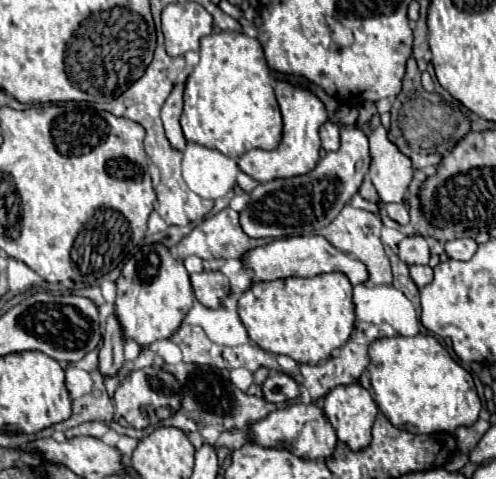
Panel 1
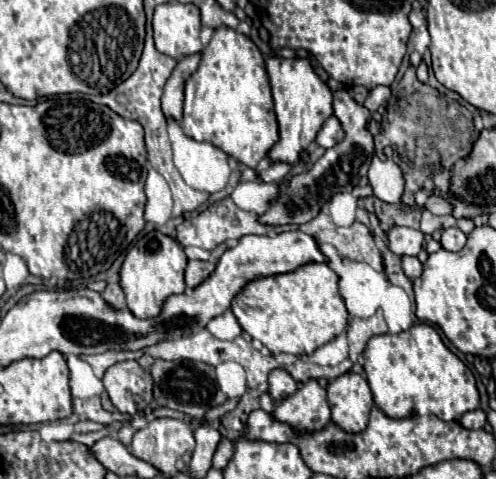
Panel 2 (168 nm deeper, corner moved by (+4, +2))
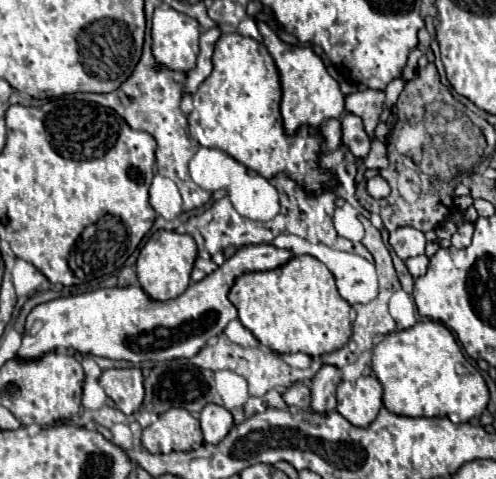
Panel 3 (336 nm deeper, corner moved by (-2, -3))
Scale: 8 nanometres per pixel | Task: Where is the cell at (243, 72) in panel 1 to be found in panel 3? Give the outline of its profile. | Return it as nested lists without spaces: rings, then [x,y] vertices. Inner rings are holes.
[[[226,32],[218,38],[214,46],[214,70],[212,74],[200,84],[198,92],[194,94],[194,110],[188,114],[188,131],[200,146],[204,148],[216,148],[244,164],[246,168],[266,176],[268,180],[276,174],[286,174],[290,180],[298,182],[302,190],[308,194],[322,194],[322,190],[334,190],[336,180],[330,170],[320,166],[320,146],[324,142],[324,136],[318,126],[304,126],[298,128],[292,136],[286,134],[284,122],[280,116],[280,100],[282,100],[282,86],[280,86],[280,74],[278,68],[266,50],[264,44],[256,42],[254,38],[240,36],[236,32]]]

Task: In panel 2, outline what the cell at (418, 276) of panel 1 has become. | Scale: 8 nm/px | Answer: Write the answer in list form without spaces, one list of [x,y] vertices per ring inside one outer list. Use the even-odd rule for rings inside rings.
[[[404,257],[402,269],[410,279],[418,279],[422,275],[422,263],[418,261],[418,257]]]

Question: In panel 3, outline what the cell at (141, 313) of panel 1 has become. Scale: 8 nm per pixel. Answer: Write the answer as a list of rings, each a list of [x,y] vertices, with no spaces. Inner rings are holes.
[[[156,230],[144,248],[140,250],[136,262],[138,284],[146,290],[146,294],[154,300],[168,300],[180,296],[190,284],[190,272],[196,260],[196,242],[190,234],[178,234],[170,230]]]

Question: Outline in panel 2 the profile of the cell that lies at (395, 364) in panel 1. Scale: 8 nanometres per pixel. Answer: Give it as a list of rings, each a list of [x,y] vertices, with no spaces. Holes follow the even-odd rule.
[[[412,325],[398,335],[372,337],[364,349],[364,371],[376,407],[392,419],[412,415],[434,415],[442,421],[460,421],[468,411],[478,409],[480,397],[470,369],[442,343],[432,325]]]

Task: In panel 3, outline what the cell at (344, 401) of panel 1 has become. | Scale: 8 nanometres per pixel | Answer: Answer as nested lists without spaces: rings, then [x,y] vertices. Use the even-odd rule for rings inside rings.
[[[360,376],[358,380],[342,380],[338,384],[338,390],[336,390],[336,398],[338,398],[338,412],[354,426],[358,428],[366,428],[376,416],[378,416],[378,410],[382,408],[382,384],[376,376]]]

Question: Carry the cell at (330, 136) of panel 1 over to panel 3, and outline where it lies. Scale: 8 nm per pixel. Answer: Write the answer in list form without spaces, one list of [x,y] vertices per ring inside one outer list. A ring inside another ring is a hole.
[[[344,114],[342,116],[342,142],[350,148],[350,152],[364,160],[370,152],[370,136],[364,130],[364,122],[356,114]]]

